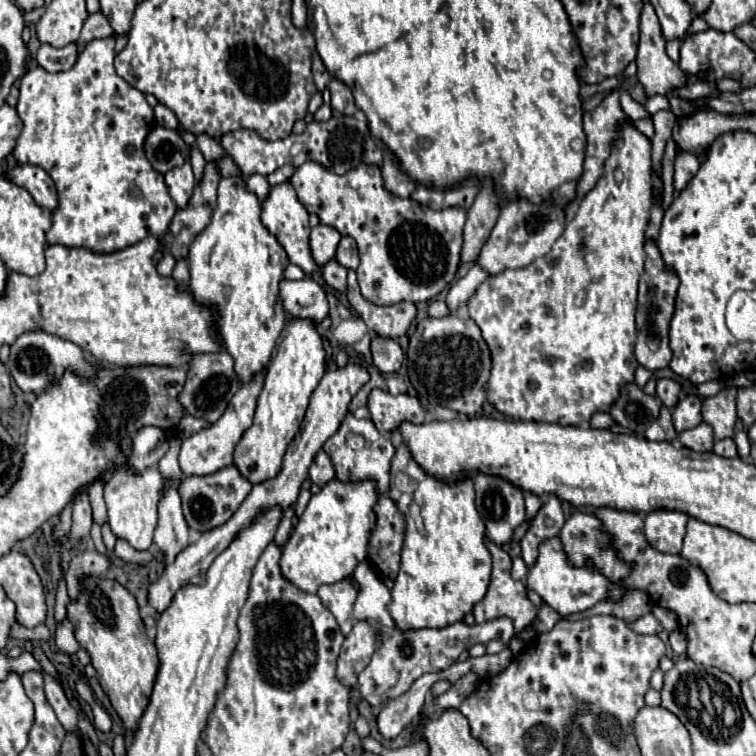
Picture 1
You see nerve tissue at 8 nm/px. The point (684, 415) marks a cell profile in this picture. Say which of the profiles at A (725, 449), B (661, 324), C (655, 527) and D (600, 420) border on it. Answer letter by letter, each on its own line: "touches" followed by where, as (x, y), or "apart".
A: apart
B: apart
C: apart
D: apart

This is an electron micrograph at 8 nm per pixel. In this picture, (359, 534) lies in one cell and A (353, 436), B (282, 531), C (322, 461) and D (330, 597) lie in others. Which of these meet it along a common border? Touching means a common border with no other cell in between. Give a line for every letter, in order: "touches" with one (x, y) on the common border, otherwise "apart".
A: touches (361, 479)
B: touches (288, 536)
C: touches (327, 481)
D: touches (331, 583)

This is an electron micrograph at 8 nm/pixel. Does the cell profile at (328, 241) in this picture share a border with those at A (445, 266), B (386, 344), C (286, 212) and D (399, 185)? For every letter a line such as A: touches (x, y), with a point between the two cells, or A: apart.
A: touches (333, 226)
B: apart
C: touches (310, 249)
D: apart

